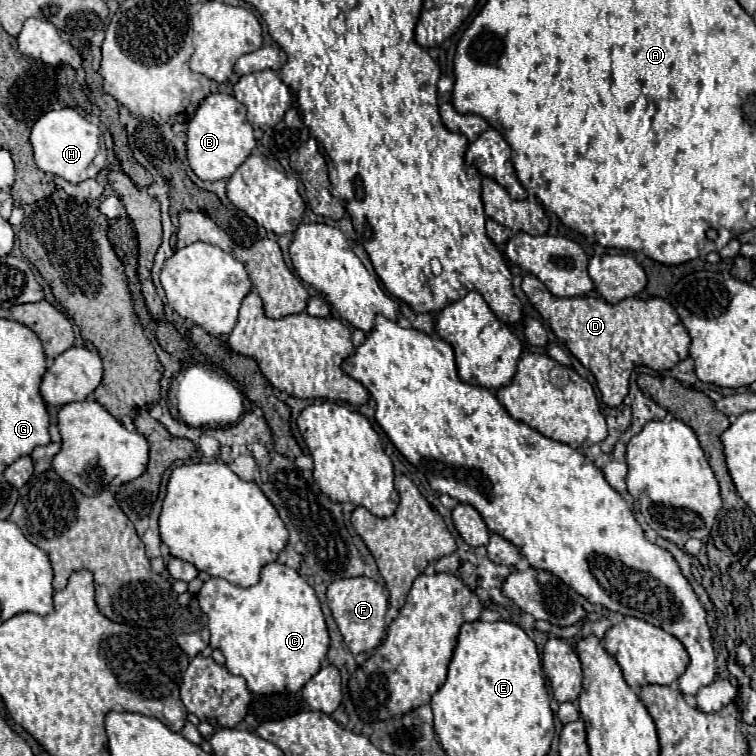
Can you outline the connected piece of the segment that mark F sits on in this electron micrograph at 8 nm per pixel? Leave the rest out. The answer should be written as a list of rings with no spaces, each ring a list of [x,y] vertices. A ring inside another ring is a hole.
[[[365,576],[335,580],[327,588],[327,604],[329,604],[329,608],[333,612],[333,618],[335,618],[339,630],[343,634],[345,644],[349,646],[349,650],[353,654],[373,652],[381,644],[381,640],[383,640],[385,632],[387,632],[385,612],[389,608],[387,594],[385,594],[381,584],[377,584],[375,580],[365,578]]]

